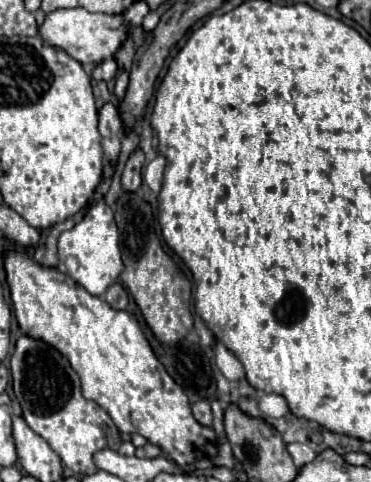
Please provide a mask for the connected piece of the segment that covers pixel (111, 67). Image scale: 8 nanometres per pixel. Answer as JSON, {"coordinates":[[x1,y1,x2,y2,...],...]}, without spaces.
{"coordinates":[[112,57,97,65,93,70,93,77,99,81,109,81,115,77,118,71,116,60]]}

